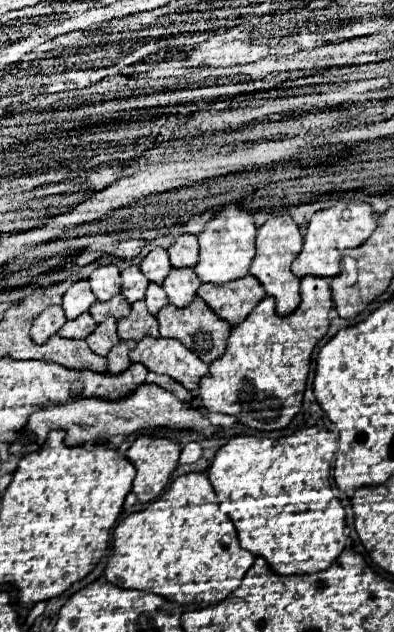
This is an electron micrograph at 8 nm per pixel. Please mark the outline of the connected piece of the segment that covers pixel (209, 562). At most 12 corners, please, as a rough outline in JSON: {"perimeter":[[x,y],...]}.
{"perimeter":[[206,472],[114,528],[104,576],[184,606],[224,600],[254,556]]}

